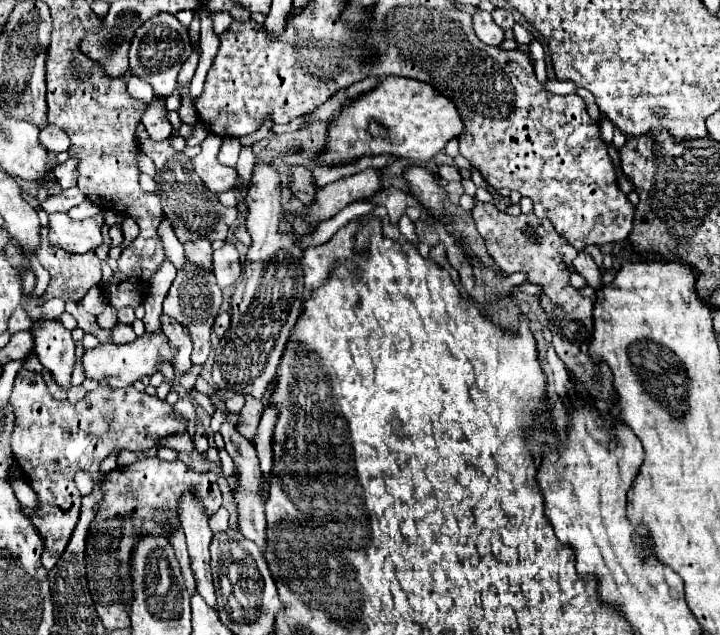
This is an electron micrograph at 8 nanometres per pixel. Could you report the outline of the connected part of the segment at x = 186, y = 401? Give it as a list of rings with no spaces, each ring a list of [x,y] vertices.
[[[190,395],[178,399],[178,413],[184,413],[184,417],[190,421],[188,433],[194,435],[194,431],[196,431],[196,413],[194,413],[194,401],[192,401]]]

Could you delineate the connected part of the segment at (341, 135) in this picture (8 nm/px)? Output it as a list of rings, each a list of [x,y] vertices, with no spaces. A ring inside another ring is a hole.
[[[386,77],[370,93],[348,103],[336,121],[330,125],[328,149],[320,163],[346,163],[362,155],[396,155],[414,161],[430,161],[436,157],[450,139],[458,139],[464,133],[464,123],[458,107],[438,93],[432,85],[414,81],[408,77]],[[368,119],[380,121],[388,127],[385,138],[368,133]]]

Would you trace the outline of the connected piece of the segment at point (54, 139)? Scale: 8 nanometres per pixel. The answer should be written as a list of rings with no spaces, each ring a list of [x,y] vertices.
[[[48,125],[42,131],[42,145],[50,153],[60,153],[60,151],[66,151],[70,147],[70,139],[66,137],[66,131],[62,131],[62,129],[54,127],[54,125]]]

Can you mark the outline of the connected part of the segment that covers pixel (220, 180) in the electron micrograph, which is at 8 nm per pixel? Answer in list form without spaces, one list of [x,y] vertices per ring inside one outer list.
[[[208,135],[208,139],[202,141],[202,151],[192,159],[194,171],[214,193],[230,191],[230,187],[236,181],[236,171],[232,167],[220,165],[216,159],[220,145],[222,139],[218,135]]]

